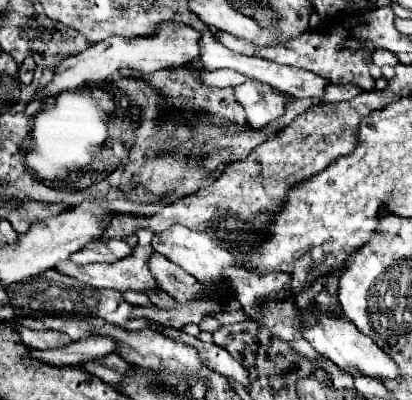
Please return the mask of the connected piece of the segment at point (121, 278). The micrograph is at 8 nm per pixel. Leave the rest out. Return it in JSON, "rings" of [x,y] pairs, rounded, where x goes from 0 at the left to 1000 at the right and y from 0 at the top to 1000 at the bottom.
{"rings":[[[330,575],[330,590],[335,590],[335,615],[325,620],[325,635],[282,655],[282,660],[214,660],[214,665],[184,665],[175,660],[170,650],[160,655],[146,655],[136,665],[141,680],[160,685],[160,690],[175,690],[184,700],[194,700],[199,710],[209,715],[223,715],[223,720],[267,720],[267,725],[282,725],[282,730],[345,730],[345,735],[369,735],[369,730],[393,730],[379,695],[369,690],[369,680],[359,675],[359,650],[369,640],[369,580],[354,580],[354,575]]]}

